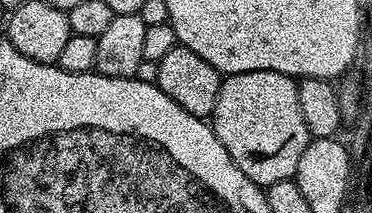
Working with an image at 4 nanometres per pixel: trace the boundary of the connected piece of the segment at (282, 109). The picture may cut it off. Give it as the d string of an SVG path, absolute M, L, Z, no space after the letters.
M270 70L228 75L219 88L211 125L231 160L262 188L293 178L299 168L299 156L311 141L307 120L303 120L299 109L297 82L290 75Z

